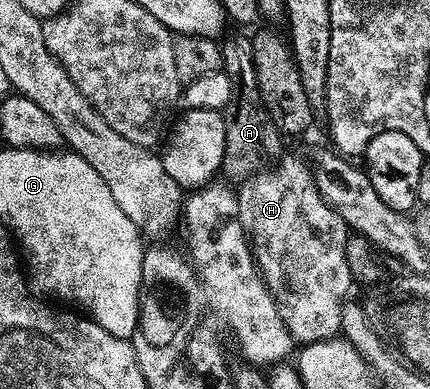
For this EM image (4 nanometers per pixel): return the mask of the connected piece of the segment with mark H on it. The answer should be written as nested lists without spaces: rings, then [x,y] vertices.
[[[283,153],[278,164],[267,170],[257,171],[243,179],[237,187],[239,220],[244,234],[252,249],[252,257],[270,291],[285,290],[288,295],[284,302],[288,305],[283,311],[283,318],[288,330],[297,343],[324,342],[328,338],[337,337],[341,333],[342,303],[348,285],[354,279],[346,264],[345,240],[350,229],[341,216],[333,210],[317,188],[315,173],[308,165],[294,154]]]

